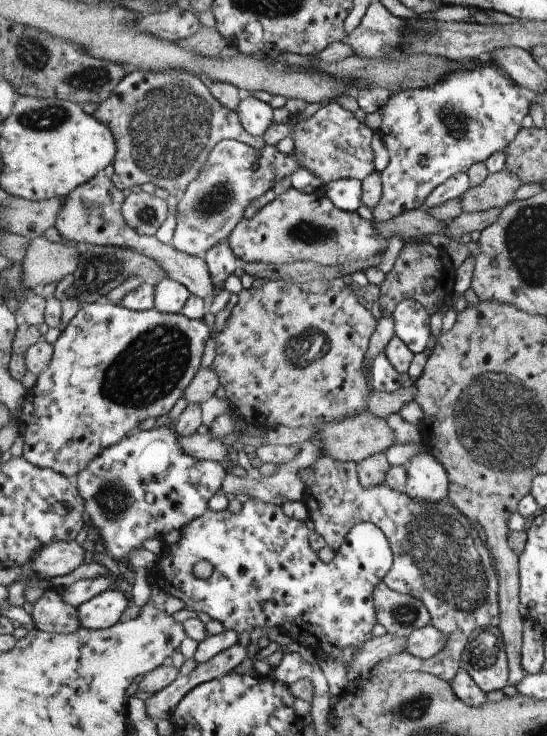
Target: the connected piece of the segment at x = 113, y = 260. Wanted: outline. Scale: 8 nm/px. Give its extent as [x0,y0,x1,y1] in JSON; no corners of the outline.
[75,245,169,305]

